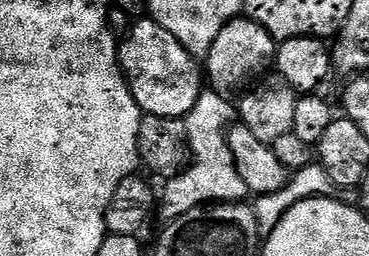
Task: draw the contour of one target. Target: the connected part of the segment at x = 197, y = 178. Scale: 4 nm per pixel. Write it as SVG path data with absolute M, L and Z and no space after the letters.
M204 90L196 106L192 106L184 119L190 139L192 163L177 176L169 177L165 181L166 189L160 192L160 212L162 208L163 221L166 222L180 218L180 214L188 214L188 210L202 204L242 202L248 196L244 178L240 178L240 170L236 170L236 162L226 141L227 131L236 120L235 105L219 92Z

